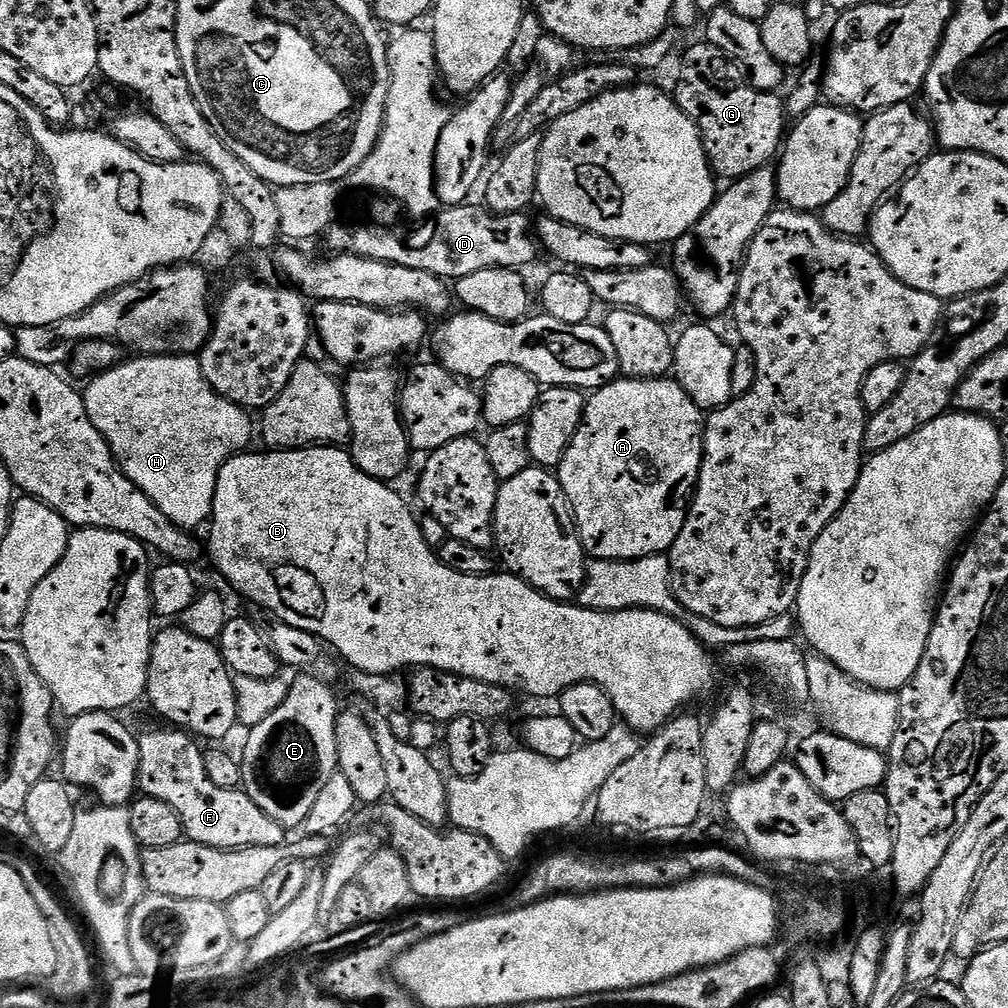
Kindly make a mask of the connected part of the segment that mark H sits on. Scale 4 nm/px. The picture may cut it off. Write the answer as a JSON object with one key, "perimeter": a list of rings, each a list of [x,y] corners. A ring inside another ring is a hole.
{"perimeter":[[[144,354],[91,377],[82,395],[90,422],[106,438],[120,469],[179,528],[197,530],[212,518],[216,487],[222,466],[230,457],[247,449],[252,440],[252,420],[247,411],[222,398],[206,382],[195,355]]]}

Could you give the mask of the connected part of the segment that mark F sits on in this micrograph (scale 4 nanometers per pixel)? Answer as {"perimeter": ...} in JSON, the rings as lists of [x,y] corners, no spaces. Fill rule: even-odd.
{"perimeter":[[[172,726],[163,727],[139,737],[138,778],[140,782],[138,788],[143,795],[166,802],[180,815],[183,835],[191,843],[222,850],[246,846],[278,846],[285,843],[285,828],[278,822],[274,822],[274,818],[270,818],[270,814],[261,810],[243,790],[214,786],[214,782],[210,782],[210,777],[206,775],[204,752],[202,748],[199,748],[201,745],[189,733]]]}

